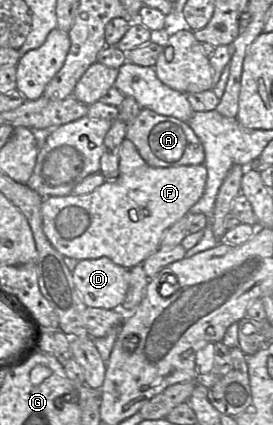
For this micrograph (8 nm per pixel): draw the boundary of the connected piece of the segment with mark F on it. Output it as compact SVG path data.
M128 139L119 148L119 177L84 195L52 196L43 200L43 231L63 256L76 259L107 257L130 269L161 247L164 233L187 215L202 197L207 180L204 164L149 166Z

